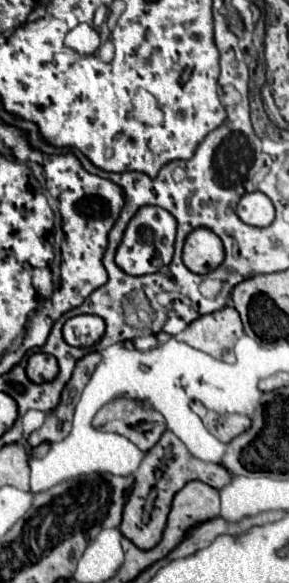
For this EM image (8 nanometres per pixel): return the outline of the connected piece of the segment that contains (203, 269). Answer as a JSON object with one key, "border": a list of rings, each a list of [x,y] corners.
{"border":[[[205,229],[191,231],[183,247],[183,263],[189,271],[197,275],[207,275],[215,271],[225,259],[223,243],[217,235]]]}

